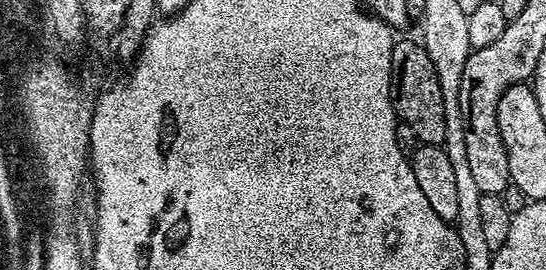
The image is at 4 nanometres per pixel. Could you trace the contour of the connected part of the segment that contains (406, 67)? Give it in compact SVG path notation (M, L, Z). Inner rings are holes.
M398 39L391 50L389 97L393 103L393 110L397 113L398 121L411 126L411 134L415 134L418 142L444 145L445 135L447 134L447 118L445 117L443 90L439 90L439 78L435 75L435 66L431 66L431 58L427 54L425 45L416 39L413 40Z

